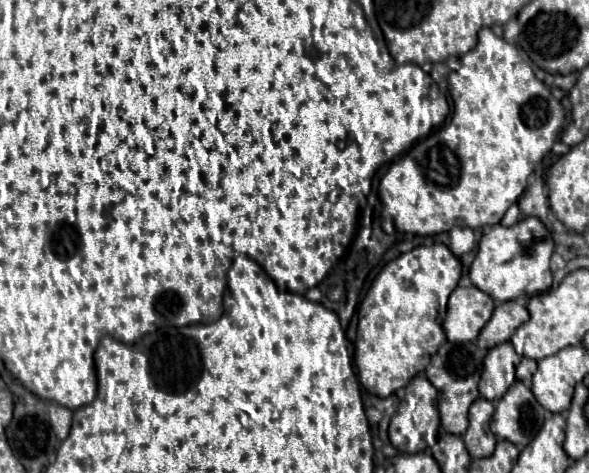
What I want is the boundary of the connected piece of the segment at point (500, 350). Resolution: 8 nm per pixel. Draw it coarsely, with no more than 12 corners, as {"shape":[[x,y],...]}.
{"shape":[[508,341],[484,359],[480,396],[498,401],[515,382],[522,357]]}

